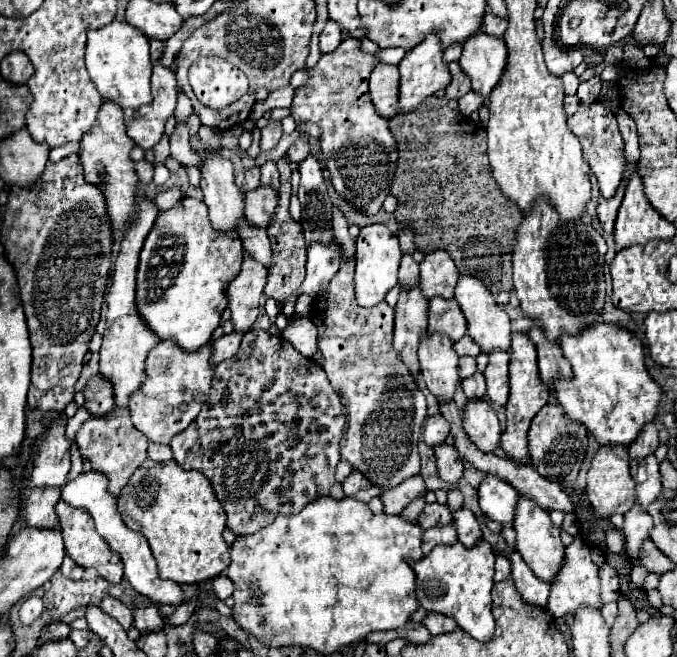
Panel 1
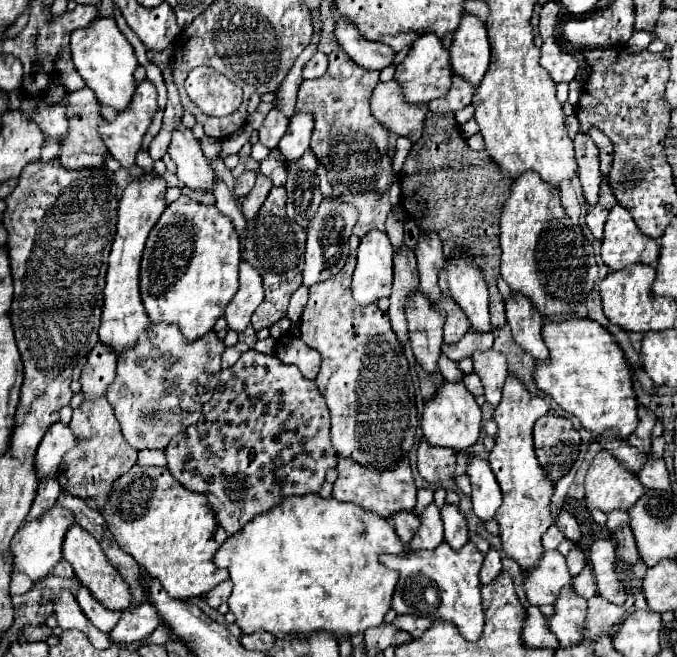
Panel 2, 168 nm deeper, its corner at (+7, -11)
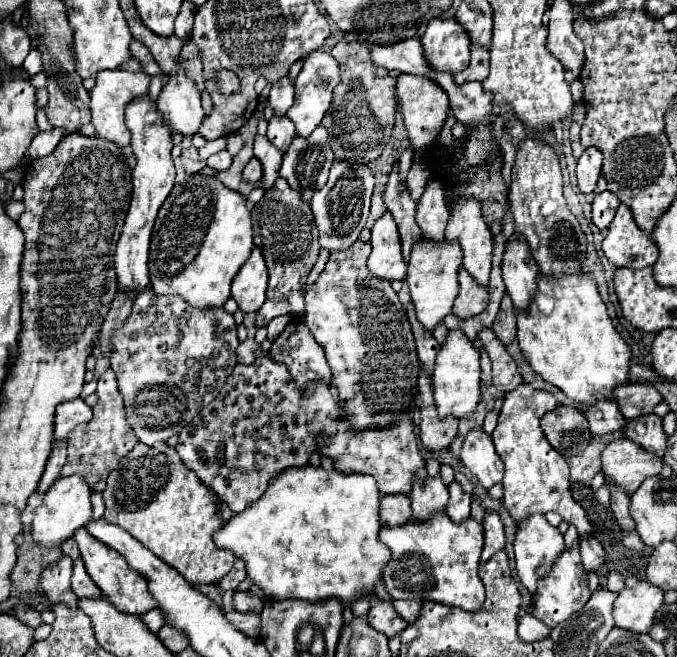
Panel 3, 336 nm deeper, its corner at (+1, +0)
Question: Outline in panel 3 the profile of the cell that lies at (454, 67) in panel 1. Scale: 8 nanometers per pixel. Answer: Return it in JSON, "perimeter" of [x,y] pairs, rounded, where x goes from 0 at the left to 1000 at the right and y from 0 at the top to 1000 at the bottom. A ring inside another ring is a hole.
{"perimeter":[[[697,67],[697,91],[694,100],[677,113],[671,113],[671,122],[677,128],[697,125],[697,122],[718,122],[721,116],[721,73],[706,73],[706,67]]]}

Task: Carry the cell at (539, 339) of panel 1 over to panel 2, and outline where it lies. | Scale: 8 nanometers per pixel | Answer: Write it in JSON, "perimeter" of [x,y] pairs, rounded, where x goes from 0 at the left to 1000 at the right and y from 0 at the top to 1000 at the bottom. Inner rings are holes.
{"perimeter":[[[756,449],[747,458],[747,486],[765,528],[783,537],[792,549],[806,549],[812,543],[801,516],[801,479],[777,452]]]}

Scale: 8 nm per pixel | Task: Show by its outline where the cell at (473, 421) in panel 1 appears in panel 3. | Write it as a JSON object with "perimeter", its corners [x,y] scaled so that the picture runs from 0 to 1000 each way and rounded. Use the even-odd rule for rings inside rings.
{"perimeter":[[[662,505],[659,521],[650,527],[644,557],[638,566],[641,609],[650,633],[688,636],[709,612],[709,536],[697,527],[682,505]]]}

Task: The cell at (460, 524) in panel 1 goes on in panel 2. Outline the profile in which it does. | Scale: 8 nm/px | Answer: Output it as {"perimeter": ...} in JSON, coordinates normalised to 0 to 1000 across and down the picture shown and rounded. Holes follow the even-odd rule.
{"perimeter":[[[656,769],[653,778],[653,796],[656,796],[656,823],[665,826],[668,836],[682,836],[691,826],[691,802],[685,784],[677,778],[674,769]]]}

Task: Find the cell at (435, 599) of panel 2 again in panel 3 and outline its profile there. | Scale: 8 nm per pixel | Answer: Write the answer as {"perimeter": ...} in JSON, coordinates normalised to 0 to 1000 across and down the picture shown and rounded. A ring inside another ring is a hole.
{"perimeter":[[[644,779],[635,791],[603,791],[594,801],[567,801],[561,822],[579,837],[579,852],[564,868],[564,886],[585,913],[638,913],[703,932],[715,919],[715,889],[706,880],[706,855],[715,831],[715,804],[700,788],[671,798],[659,779]]]}

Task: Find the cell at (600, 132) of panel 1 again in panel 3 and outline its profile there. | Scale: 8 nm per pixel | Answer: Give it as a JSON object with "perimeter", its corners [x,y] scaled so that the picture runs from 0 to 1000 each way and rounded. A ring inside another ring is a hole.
{"perimeter":[[[866,225],[863,234],[854,240],[854,286],[860,295],[874,295],[880,286],[880,277],[886,271],[889,256],[889,234],[883,225]]]}

